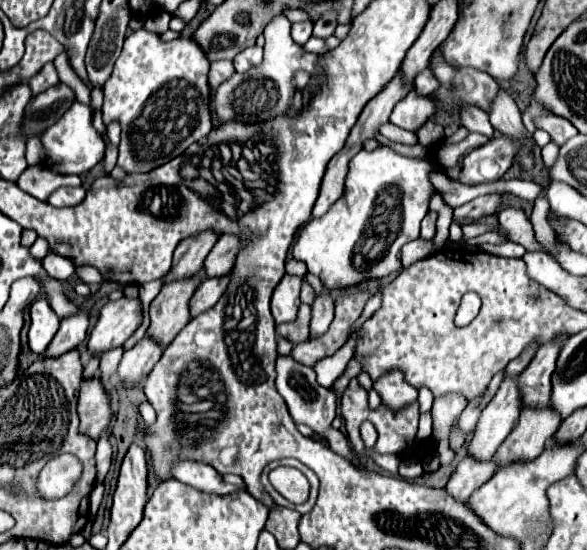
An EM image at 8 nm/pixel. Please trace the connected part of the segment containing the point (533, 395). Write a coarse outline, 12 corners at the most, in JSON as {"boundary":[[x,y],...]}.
{"boundary":[[569,336],[543,344],[519,374],[523,406],[543,408],[551,374]]}

